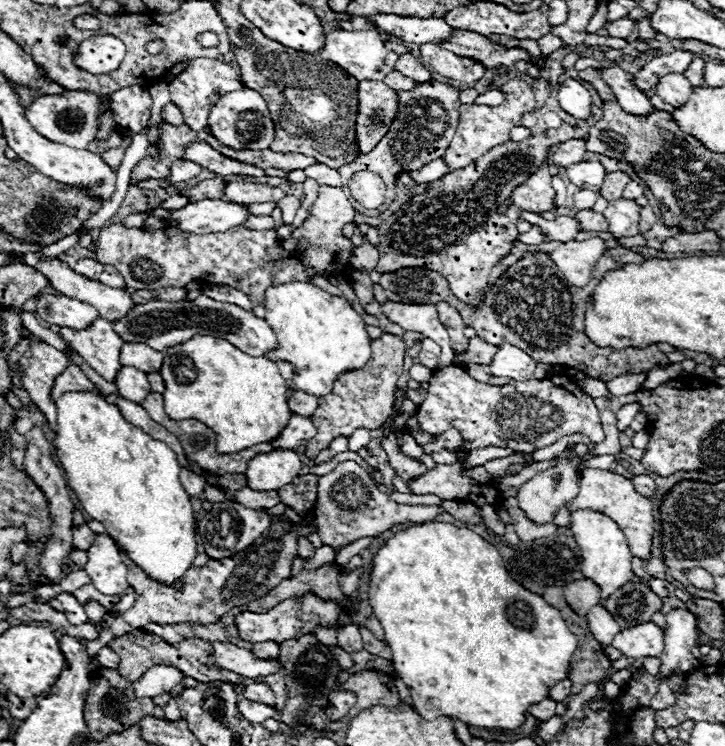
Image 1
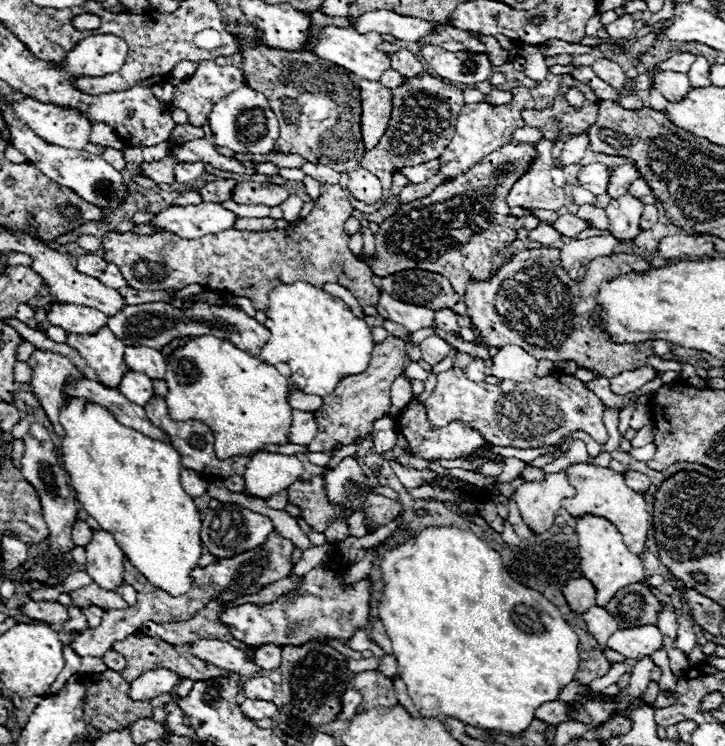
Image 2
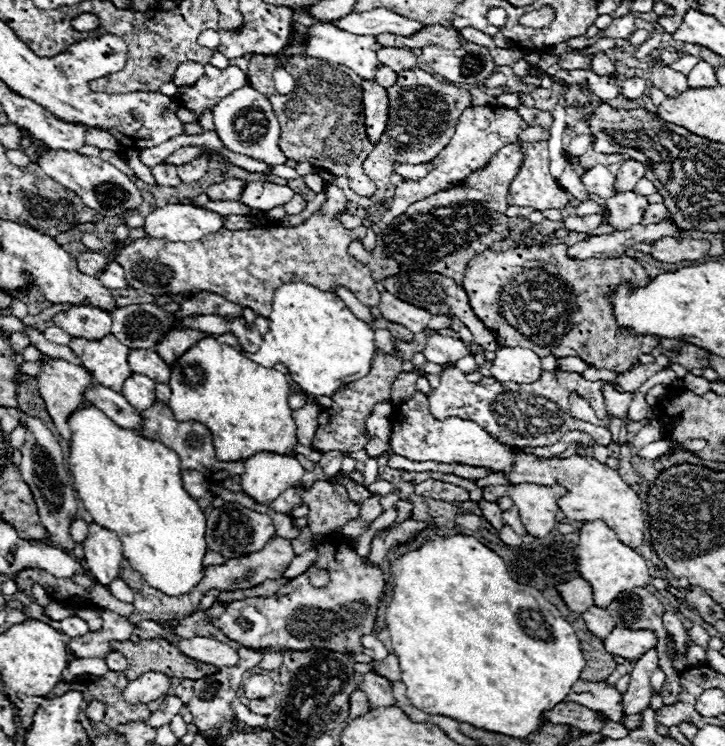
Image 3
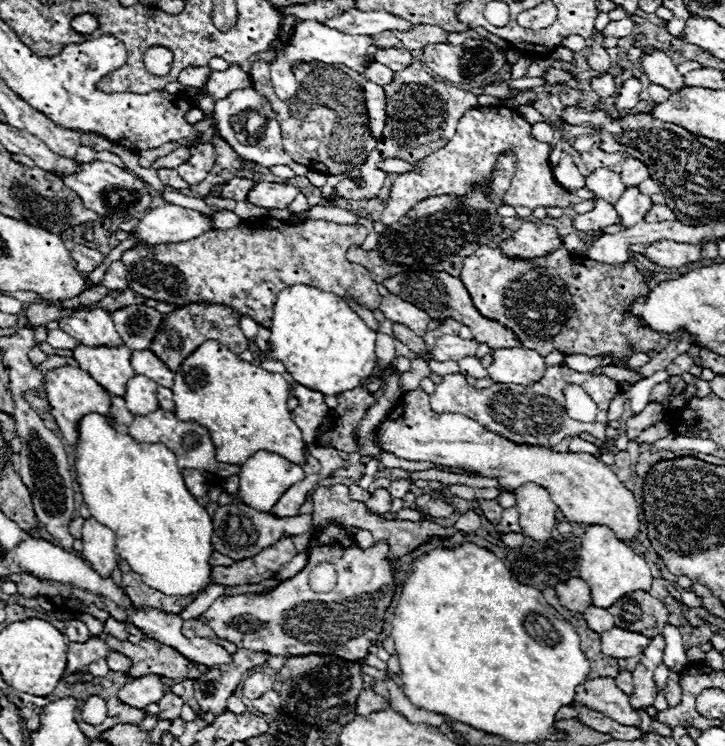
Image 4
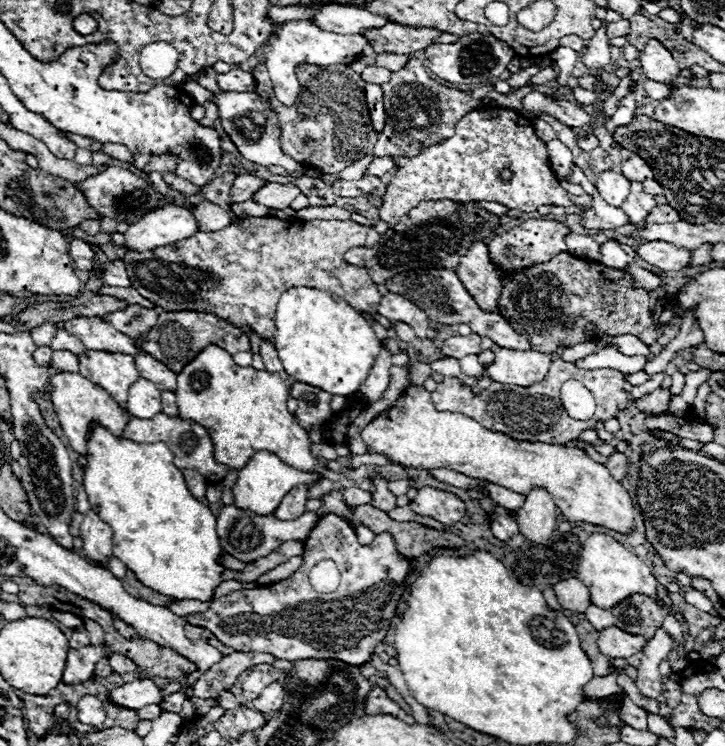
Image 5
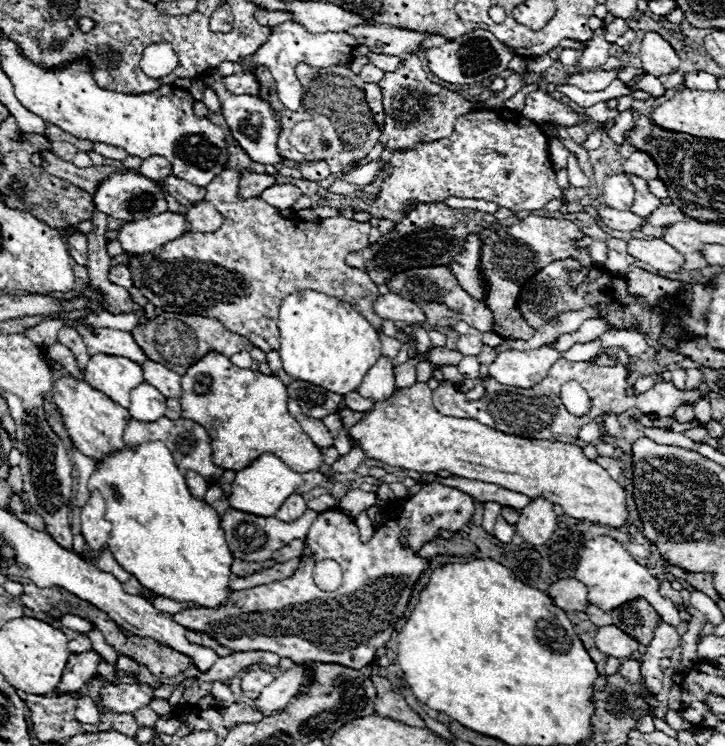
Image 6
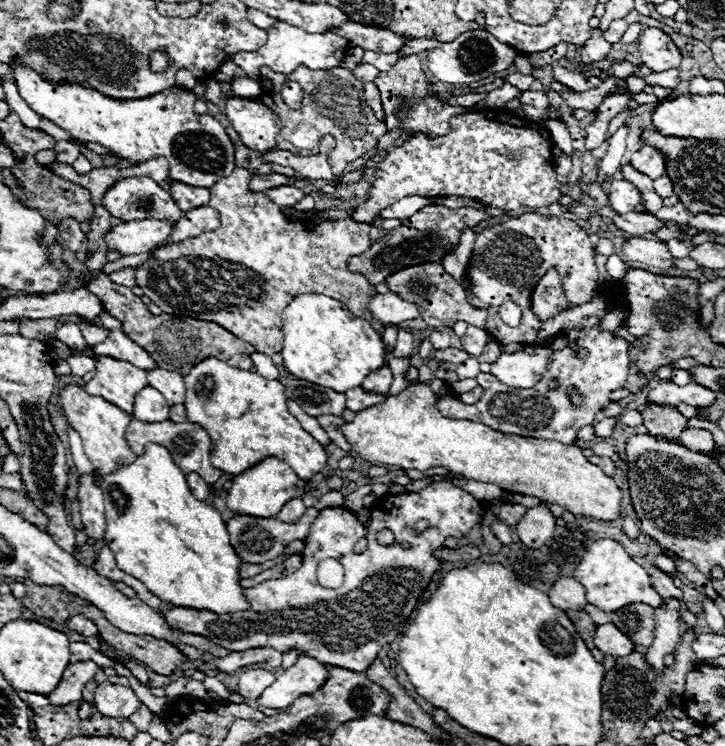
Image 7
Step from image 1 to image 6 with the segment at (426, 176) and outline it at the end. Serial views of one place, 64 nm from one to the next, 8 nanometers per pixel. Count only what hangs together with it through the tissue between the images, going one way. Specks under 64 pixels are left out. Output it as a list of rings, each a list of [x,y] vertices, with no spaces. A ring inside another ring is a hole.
[[[376,160],[376,162],[370,162],[370,164],[366,164],[366,166],[360,166],[360,168],[356,168],[356,170],[350,170],[350,172],[346,172],[346,174],[342,174],[342,180],[352,182],[352,184],[370,184],[386,166],[388,166],[386,162]]]

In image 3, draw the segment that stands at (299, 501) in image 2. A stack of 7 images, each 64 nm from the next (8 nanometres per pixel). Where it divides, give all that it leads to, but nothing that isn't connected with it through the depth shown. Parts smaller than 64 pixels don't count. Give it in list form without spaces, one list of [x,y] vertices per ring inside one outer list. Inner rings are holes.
[[[316,480],[310,488],[302,490],[302,504],[308,506],[308,526],[314,534],[330,534],[334,528],[342,528],[348,520],[358,516],[360,506],[348,500],[348,494],[342,486],[332,486],[326,480]]]

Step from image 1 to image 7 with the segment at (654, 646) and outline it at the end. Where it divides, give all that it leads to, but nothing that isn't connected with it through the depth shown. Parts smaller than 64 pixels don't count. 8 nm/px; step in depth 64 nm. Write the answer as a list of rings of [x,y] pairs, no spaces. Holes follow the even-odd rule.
[[[614,624],[598,626],[596,636],[594,636],[594,644],[598,650],[602,650],[604,654],[610,654],[614,658],[628,656],[634,650],[632,640],[628,640],[628,636],[624,636]]]

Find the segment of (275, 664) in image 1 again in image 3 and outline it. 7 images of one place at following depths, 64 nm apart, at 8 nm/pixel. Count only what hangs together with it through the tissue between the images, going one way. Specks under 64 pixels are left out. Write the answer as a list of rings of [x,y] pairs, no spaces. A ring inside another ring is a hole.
[[[190,638],[190,640],[182,640],[182,642],[172,642],[176,644],[186,656],[200,660],[204,664],[212,664],[216,668],[232,668],[238,664],[238,652],[234,648],[230,648],[224,642],[218,642],[214,638]]]

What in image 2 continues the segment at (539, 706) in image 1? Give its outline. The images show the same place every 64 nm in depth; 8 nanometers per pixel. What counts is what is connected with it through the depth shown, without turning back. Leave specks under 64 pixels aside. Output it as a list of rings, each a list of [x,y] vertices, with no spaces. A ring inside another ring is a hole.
[[[558,700],[544,702],[540,708],[536,708],[534,716],[540,718],[540,720],[544,720],[546,724],[560,724],[560,722],[566,722],[568,720],[566,718],[566,706],[568,704],[558,702]]]

